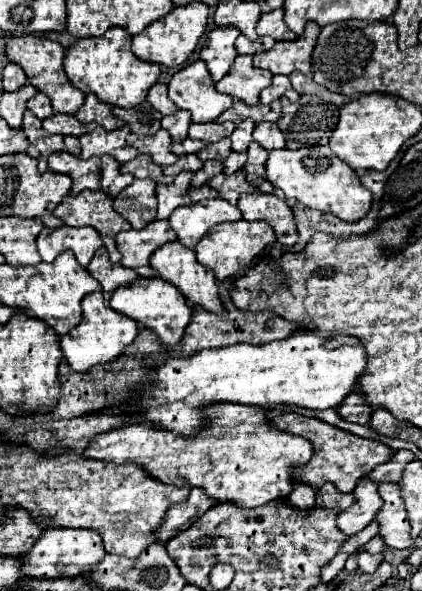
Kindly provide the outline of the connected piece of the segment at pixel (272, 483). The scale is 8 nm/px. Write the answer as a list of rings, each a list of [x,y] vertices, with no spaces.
[[[214,406],[212,408],[212,430],[204,430],[200,438],[172,438],[172,434],[160,434],[152,430],[152,426],[130,424],[124,428],[116,428],[104,434],[98,434],[90,440],[84,450],[84,458],[114,462],[114,464],[138,464],[152,478],[174,484],[174,486],[192,486],[202,488],[208,498],[218,504],[236,504],[240,508],[256,508],[268,504],[278,498],[288,498],[294,484],[290,482],[292,466],[306,464],[312,458],[312,444],[300,436],[284,434],[282,430],[274,430],[274,426],[266,420],[264,410],[256,410],[256,406]]]

